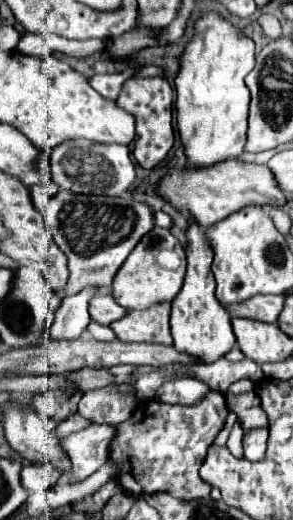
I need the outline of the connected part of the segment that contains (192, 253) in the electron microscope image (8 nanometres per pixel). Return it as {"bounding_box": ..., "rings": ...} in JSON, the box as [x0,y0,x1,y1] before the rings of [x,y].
{"bounding_box":[171,223,235,363],"rings":[[[191,223],[189,231],[189,247],[187,247],[187,275],[181,291],[171,301],[171,335],[173,345],[179,353],[187,353],[197,357],[201,363],[215,363],[219,357],[225,357],[233,345],[235,335],[231,329],[231,315],[215,297],[215,279],[211,273],[213,251],[207,245],[203,231]]]}

